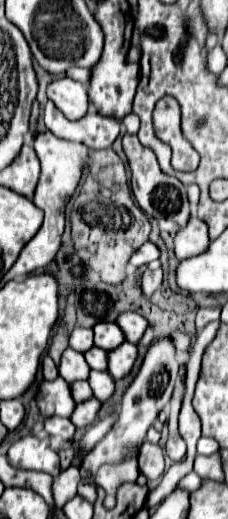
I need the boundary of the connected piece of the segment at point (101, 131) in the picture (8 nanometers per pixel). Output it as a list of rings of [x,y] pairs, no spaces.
[[[50,100],[42,110],[42,118],[46,122],[46,128],[58,138],[70,142],[82,142],[92,150],[110,148],[120,134],[120,122],[114,120],[112,116],[102,116],[100,112],[88,112],[84,118],[72,122],[58,108],[54,108],[54,102]]]

